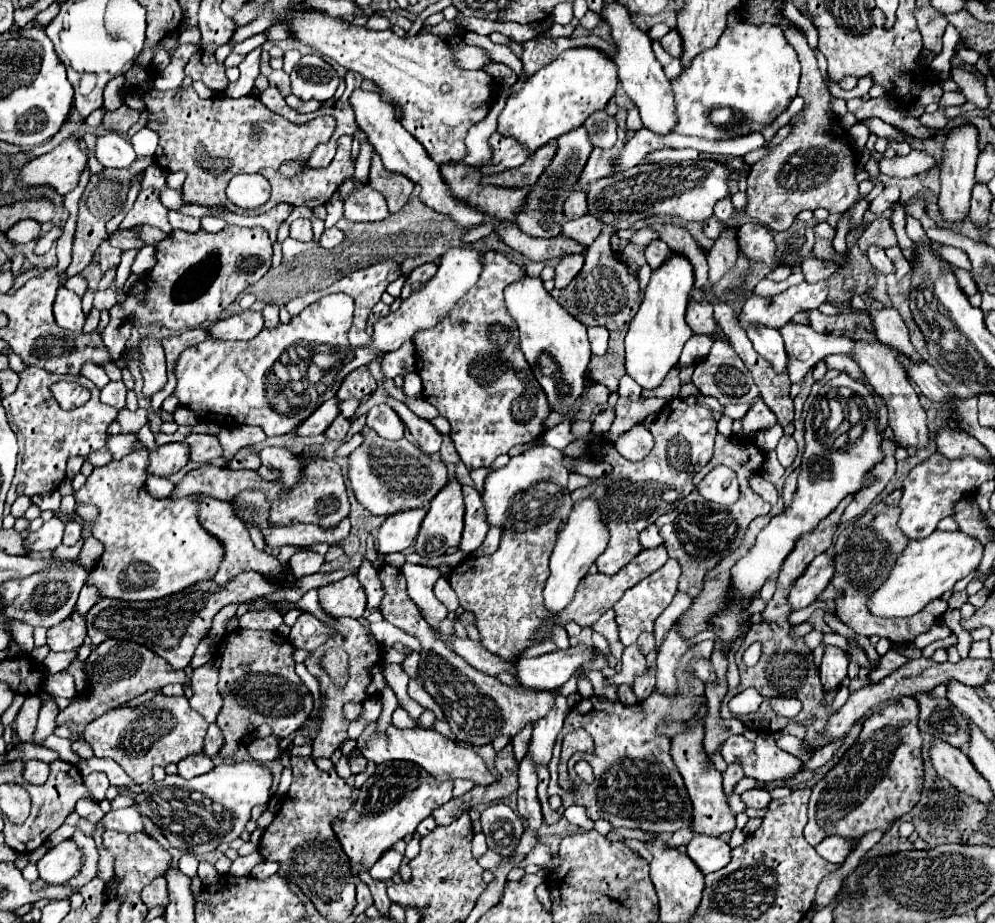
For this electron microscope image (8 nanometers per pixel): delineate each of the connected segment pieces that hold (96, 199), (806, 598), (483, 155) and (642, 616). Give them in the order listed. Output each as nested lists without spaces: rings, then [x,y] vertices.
[[[102,170],[98,174],[90,176],[90,182],[78,202],[78,220],[76,220],[76,234],[74,234],[74,246],[72,246],[72,262],[66,268],[66,278],[80,274],[92,260],[92,254],[96,248],[108,238],[106,224],[110,218],[114,218],[126,202],[128,186],[124,186],[124,176],[110,176],[110,170]]]
[[[820,554],[812,560],[812,564],[806,568],[806,572],[796,580],[796,584],[790,590],[788,602],[794,610],[806,608],[814,600],[820,598],[820,594],[826,590],[834,576],[834,560],[826,554]]]
[[[501,91],[501,97],[494,102],[496,105],[491,107],[490,114],[470,128],[470,132],[466,136],[466,156],[458,164],[478,166],[478,164],[486,164],[490,160],[488,138],[496,130],[496,118],[498,118],[506,102],[505,93],[510,94],[510,91]]]
[[[668,560],[660,570],[656,570],[652,576],[644,578],[644,582],[630,588],[628,594],[624,594],[616,602],[614,612],[616,612],[616,622],[618,622],[618,630],[620,630],[620,642],[624,646],[634,644],[642,632],[652,632],[654,620],[662,614],[662,610],[672,602],[672,598],[676,594],[678,578],[680,578],[680,564],[676,560]]]

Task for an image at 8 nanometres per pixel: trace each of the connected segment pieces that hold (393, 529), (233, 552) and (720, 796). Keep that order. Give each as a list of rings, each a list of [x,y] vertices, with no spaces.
[[[406,510],[394,516],[388,516],[378,532],[378,554],[404,552],[416,538],[420,524],[426,516],[426,510]]]
[[[202,494],[196,496],[196,500],[200,502],[200,512],[198,512],[200,524],[204,526],[204,530],[208,530],[212,536],[216,536],[216,540],[222,542],[222,546],[224,546],[224,560],[220,562],[220,568],[218,568],[218,572],[214,576],[214,580],[220,586],[224,586],[230,578],[238,576],[244,570],[254,570],[254,572],[260,572],[260,574],[268,574],[268,578],[276,578],[276,582],[280,582],[280,586],[284,586],[284,588],[290,588],[292,584],[296,584],[296,578],[292,576],[288,566],[280,564],[274,556],[254,548],[246,526],[240,522],[240,518],[236,516],[236,512],[232,510],[232,506],[228,502],[208,498],[208,496],[202,496]]]
[[[704,724],[688,726],[688,732],[678,734],[672,738],[672,758],[678,766],[678,772],[684,778],[688,796],[692,800],[692,826],[690,830],[694,834],[706,834],[706,836],[722,836],[726,832],[732,832],[736,828],[736,814],[728,806],[728,798],[722,792],[722,774],[708,766],[706,752],[702,748],[704,738]]]

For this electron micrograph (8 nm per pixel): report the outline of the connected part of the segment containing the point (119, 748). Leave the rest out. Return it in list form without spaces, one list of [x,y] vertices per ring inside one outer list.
[[[158,694],[152,702],[144,702],[134,708],[122,706],[106,712],[84,728],[82,738],[92,746],[94,756],[118,762],[136,784],[146,784],[152,778],[154,766],[166,768],[168,764],[178,764],[186,756],[200,754],[206,730],[208,722],[190,708],[184,696],[170,698]]]

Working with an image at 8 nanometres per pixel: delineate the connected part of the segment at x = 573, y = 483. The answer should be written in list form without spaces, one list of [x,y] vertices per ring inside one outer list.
[[[571,472],[568,479],[568,491],[571,493],[578,488],[586,487],[590,482],[596,482],[594,479],[582,476],[576,472]]]

